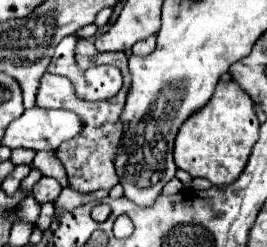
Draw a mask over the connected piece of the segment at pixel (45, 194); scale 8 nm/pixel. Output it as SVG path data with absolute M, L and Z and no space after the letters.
M42 176L40 182L34 186L34 198L44 204L44 202L54 202L58 196L60 196L60 190L62 186L58 184L58 180L54 178L48 178L48 176Z

